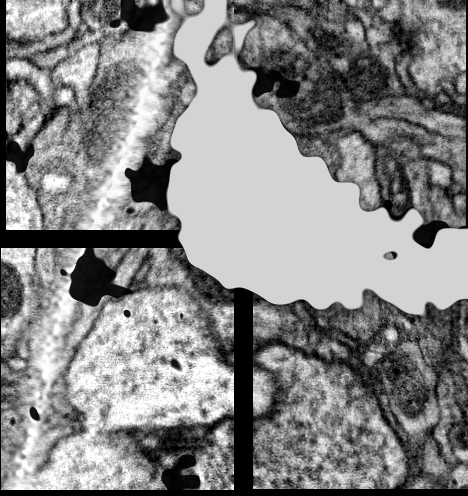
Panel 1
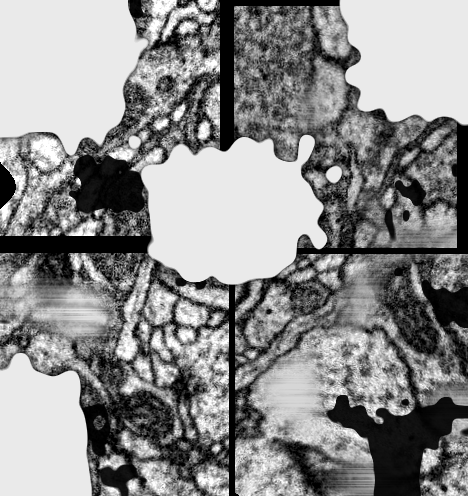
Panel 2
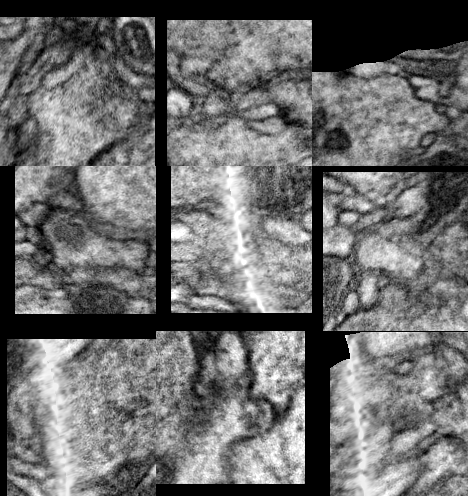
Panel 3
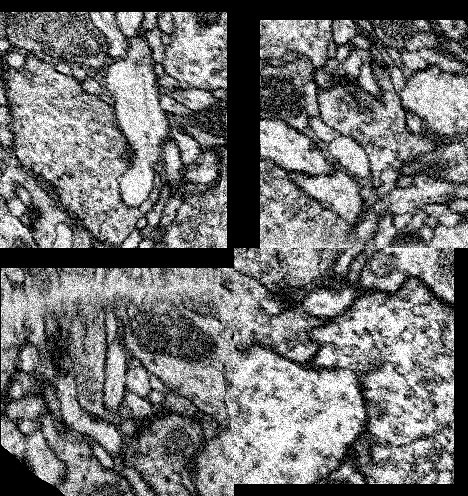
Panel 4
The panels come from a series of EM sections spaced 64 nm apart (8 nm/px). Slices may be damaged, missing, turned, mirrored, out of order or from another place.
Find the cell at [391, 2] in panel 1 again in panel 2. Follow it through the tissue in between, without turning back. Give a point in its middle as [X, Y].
[156, 344]

